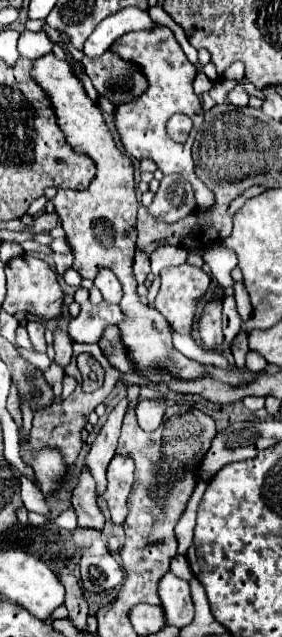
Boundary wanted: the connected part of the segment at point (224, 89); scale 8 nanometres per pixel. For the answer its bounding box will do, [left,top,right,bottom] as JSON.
[209,82,231,104]

